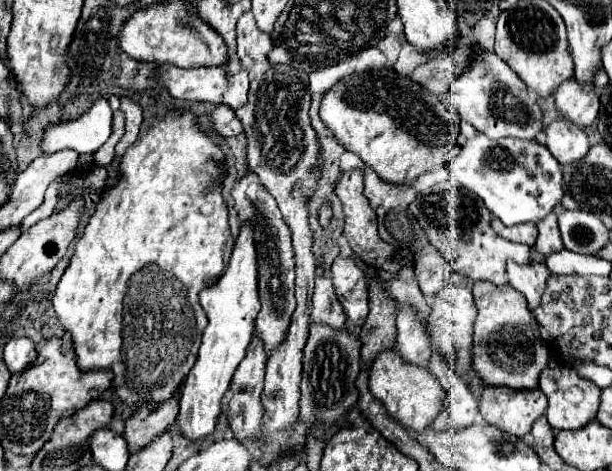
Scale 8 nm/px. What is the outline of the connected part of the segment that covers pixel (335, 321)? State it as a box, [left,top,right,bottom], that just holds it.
[311,275,347,329]

